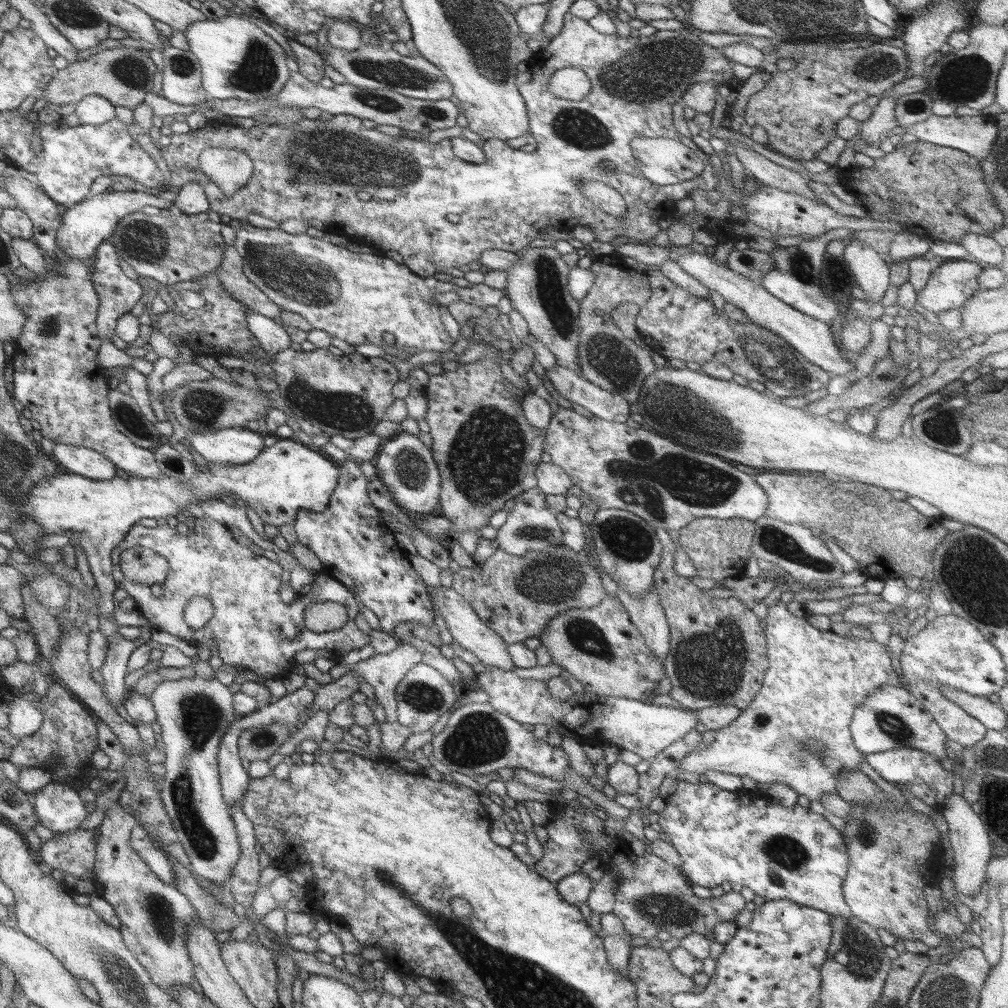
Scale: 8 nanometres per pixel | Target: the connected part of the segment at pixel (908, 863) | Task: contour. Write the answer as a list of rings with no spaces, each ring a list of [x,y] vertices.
[[[889,794],[883,796],[879,802],[871,804],[861,804],[861,802],[847,802],[849,804],[849,814],[845,820],[845,826],[839,830],[841,840],[845,844],[847,852],[847,872],[841,882],[841,896],[851,910],[851,916],[859,918],[861,922],[869,924],[871,928],[883,928],[891,932],[897,940],[919,940],[927,944],[929,948],[937,946],[937,936],[935,932],[929,932],[925,926],[925,916],[927,916],[927,904],[923,900],[923,880],[917,876],[925,872],[925,864],[929,862],[929,856],[933,854],[935,844],[939,844],[939,832],[931,818],[927,814],[915,812],[909,806],[899,808],[895,800],[889,798]]]

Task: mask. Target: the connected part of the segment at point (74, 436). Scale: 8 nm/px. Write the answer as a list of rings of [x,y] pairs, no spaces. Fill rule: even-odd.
[[[65,260],[57,266],[55,274],[47,274],[43,280],[25,282],[21,280],[19,286],[11,286],[13,300],[25,310],[25,324],[21,328],[21,334],[13,342],[13,358],[9,364],[13,364],[13,402],[19,408],[27,408],[31,412],[31,418],[39,424],[39,432],[49,438],[51,442],[71,444],[71,446],[83,446],[99,452],[105,456],[111,464],[121,468],[123,472],[131,476],[143,476],[143,478],[155,478],[163,476],[157,470],[153,450],[135,446],[127,436],[117,432],[111,410],[107,404],[107,392],[109,384],[105,384],[103,368],[99,368],[95,360],[95,352],[99,350],[99,336],[97,336],[97,294],[91,286],[91,266],[89,262],[81,260]]]

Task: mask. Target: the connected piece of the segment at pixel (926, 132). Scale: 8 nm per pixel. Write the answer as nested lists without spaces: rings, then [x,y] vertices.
[[[929,116],[923,122],[917,124],[909,124],[907,128],[901,128],[905,134],[917,138],[917,142],[925,142],[925,144],[933,144],[933,146],[941,146],[941,148],[953,148],[959,152],[965,152],[965,156],[971,156],[973,160],[981,160],[985,156],[989,156],[989,150],[993,146],[993,140],[997,136],[997,124],[987,122],[985,116]]]

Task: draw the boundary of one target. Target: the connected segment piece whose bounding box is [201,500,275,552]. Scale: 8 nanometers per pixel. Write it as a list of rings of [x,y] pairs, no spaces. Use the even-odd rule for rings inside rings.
[[[219,500],[219,502],[201,502],[201,508],[203,508],[205,520],[223,524],[227,530],[237,528],[245,538],[249,538],[253,544],[257,544],[263,552],[275,550],[273,544],[265,542],[263,538],[259,538],[259,536],[253,532],[251,524],[249,524],[249,520],[247,520],[247,514],[245,514],[247,510],[245,510],[243,506],[227,506],[227,504],[223,504],[223,502]]]

